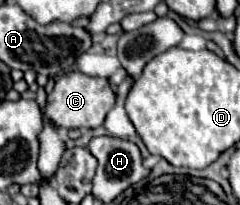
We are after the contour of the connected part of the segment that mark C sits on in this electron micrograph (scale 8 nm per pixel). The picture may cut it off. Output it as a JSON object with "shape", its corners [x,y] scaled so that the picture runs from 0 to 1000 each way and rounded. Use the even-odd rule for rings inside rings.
{"shape":[[[292,346],[267,356],[217,454],[200,454],[200,493],[183,522],[183,590],[217,600],[225,620],[267,620],[267,629],[383,629],[383,620],[417,620],[433,600],[442,551],[475,522],[483,502],[483,463],[450,405],[450,385],[417,385],[417,376],[367,376],[333,346]]]}

